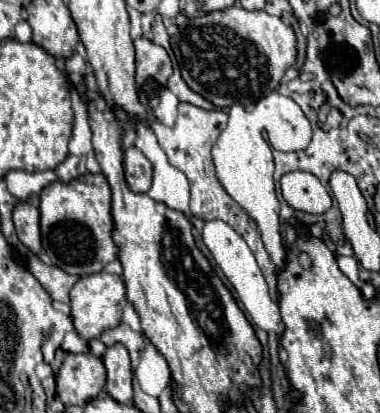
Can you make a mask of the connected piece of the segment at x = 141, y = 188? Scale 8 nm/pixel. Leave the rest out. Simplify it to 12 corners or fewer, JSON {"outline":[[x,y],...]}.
{"outline":[[133,145],[125,151],[125,179],[129,189],[145,193],[153,165]]}

